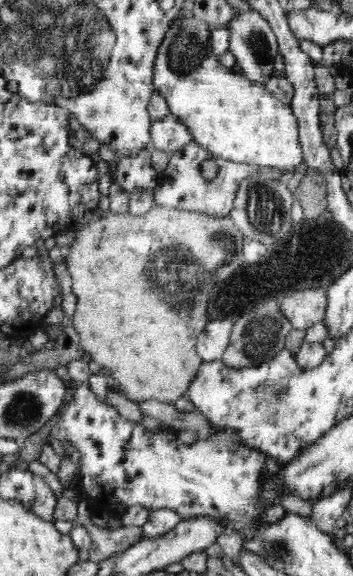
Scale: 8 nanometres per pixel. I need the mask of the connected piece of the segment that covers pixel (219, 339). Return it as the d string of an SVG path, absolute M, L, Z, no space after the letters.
M229 318L215 319L206 323L196 342L196 351L204 362L223 358L229 346L233 326L233 321Z

